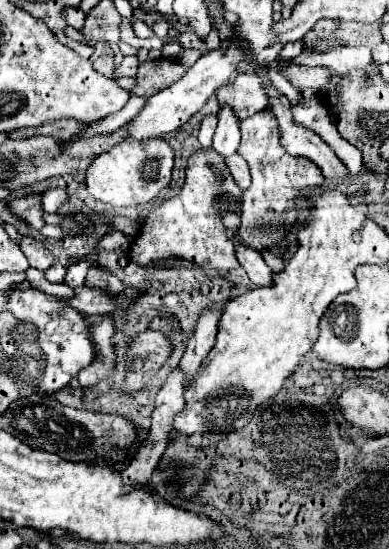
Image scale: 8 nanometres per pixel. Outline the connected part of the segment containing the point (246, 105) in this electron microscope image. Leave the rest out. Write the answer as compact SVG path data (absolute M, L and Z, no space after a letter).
M251 73L239 75L233 81L233 85L219 87L217 101L219 101L219 105L223 105L223 103L231 105L241 121L251 117L253 113L263 111L269 105L265 85L261 83L261 79L257 75L251 75Z

